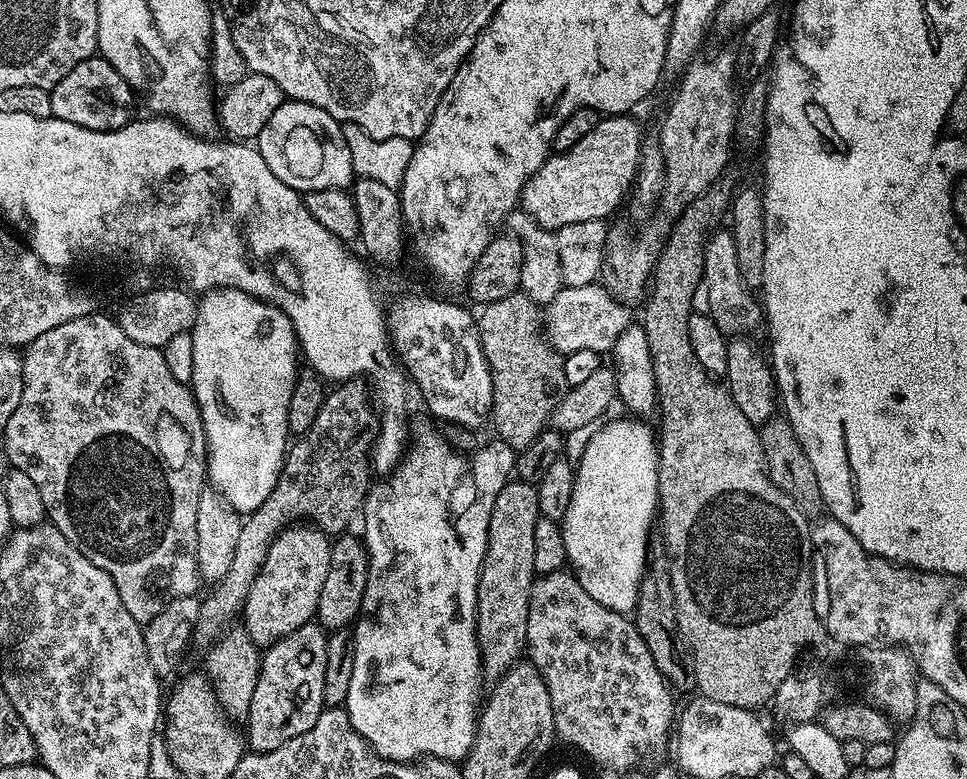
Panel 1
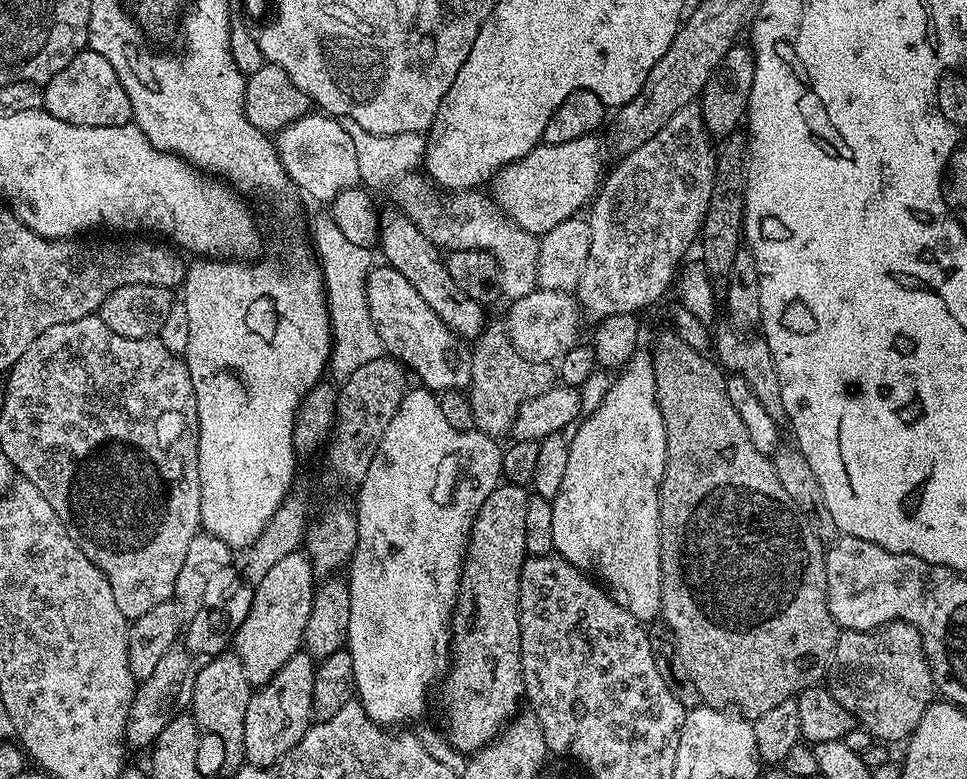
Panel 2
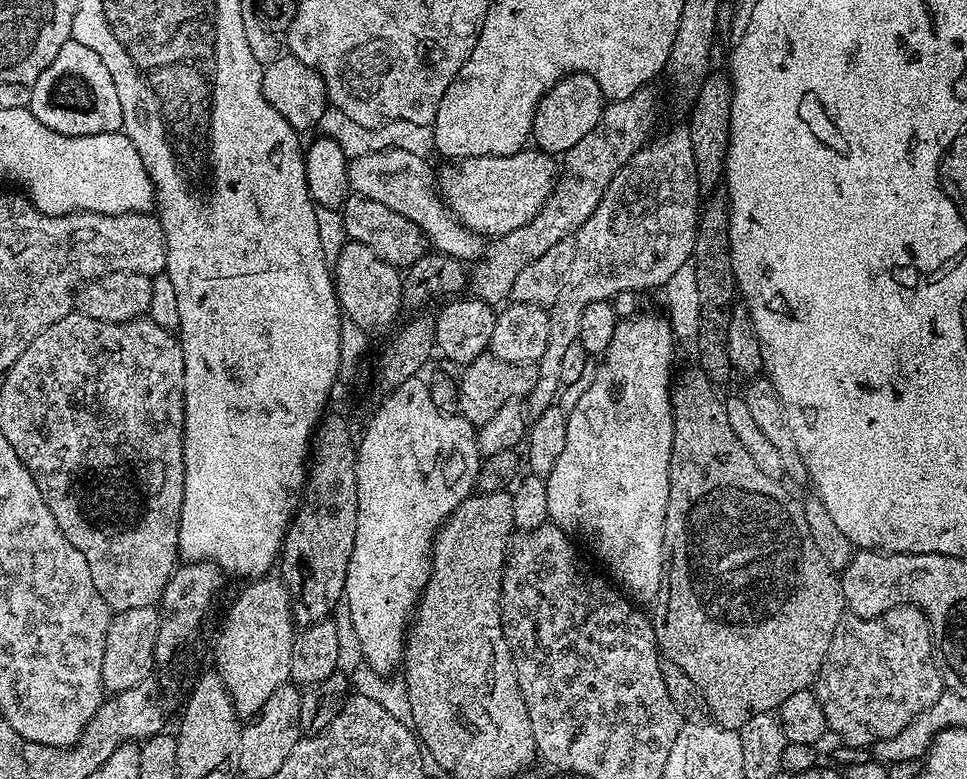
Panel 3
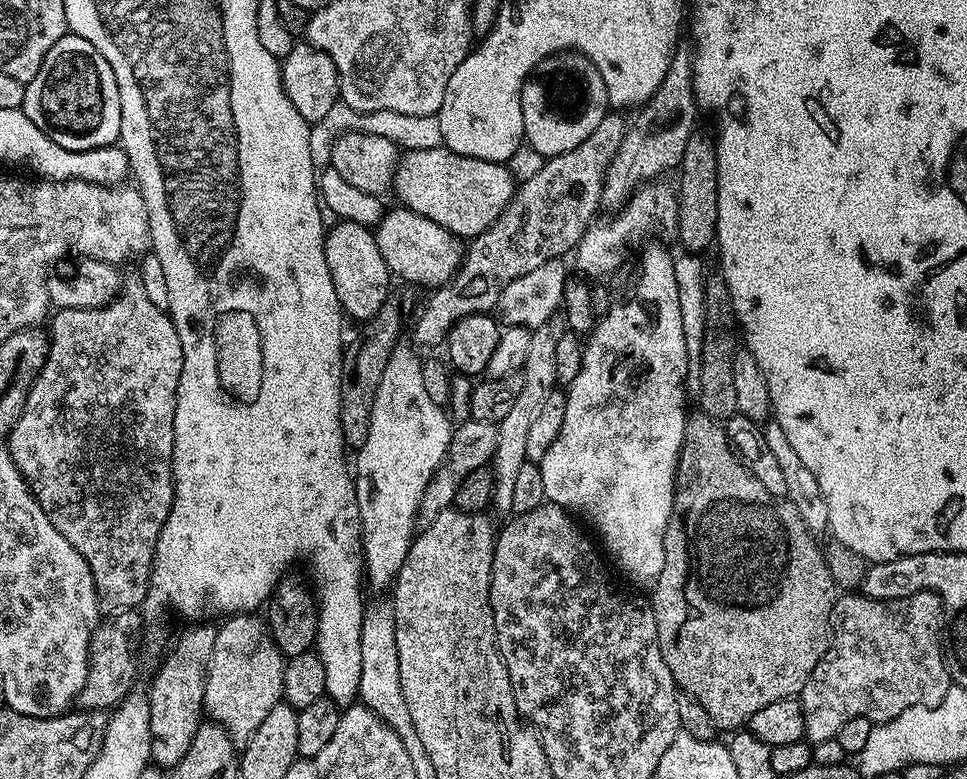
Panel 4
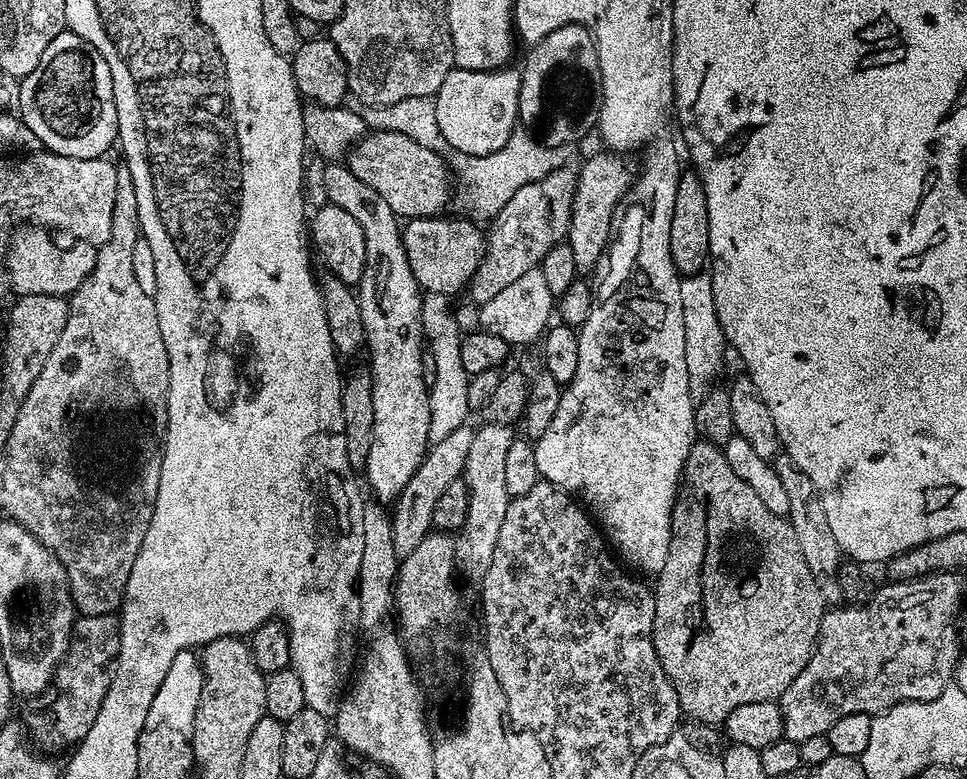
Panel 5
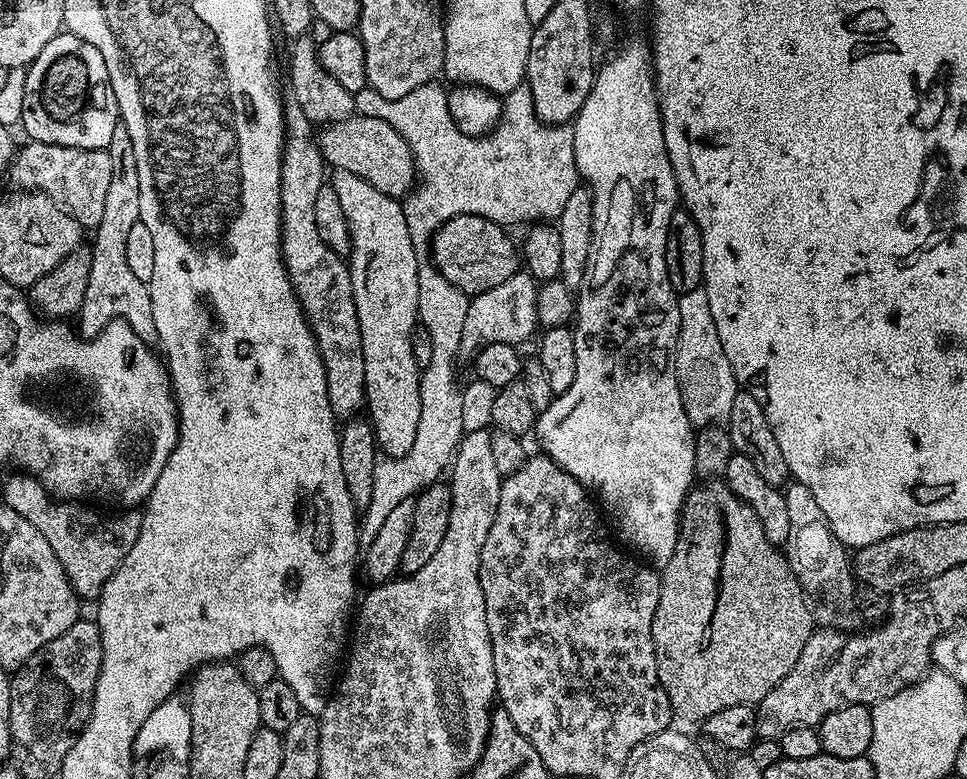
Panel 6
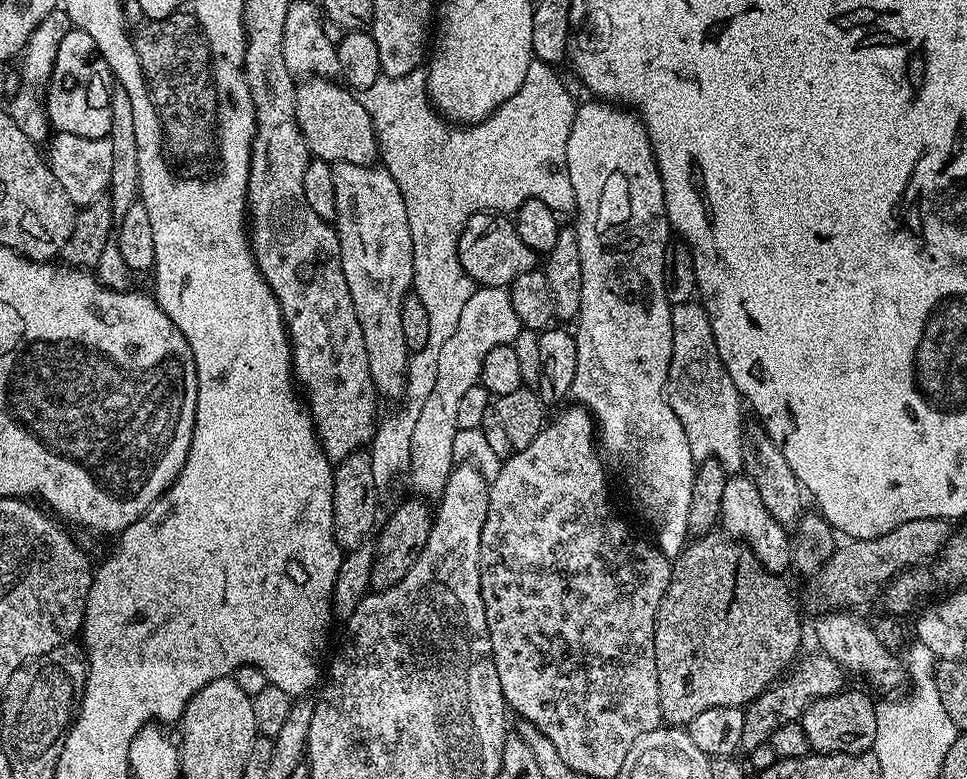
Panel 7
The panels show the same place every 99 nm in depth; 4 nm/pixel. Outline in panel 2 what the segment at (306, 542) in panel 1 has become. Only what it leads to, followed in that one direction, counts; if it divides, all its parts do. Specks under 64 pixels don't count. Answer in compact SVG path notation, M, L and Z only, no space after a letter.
M300 550L274 562L274 566L266 570L266 578L258 582L250 614L246 614L246 622L242 622L234 637L236 656L242 662L246 678L254 686L270 682L270 678L278 674L286 662L290 662L293 654L301 651L317 587L312 561Z

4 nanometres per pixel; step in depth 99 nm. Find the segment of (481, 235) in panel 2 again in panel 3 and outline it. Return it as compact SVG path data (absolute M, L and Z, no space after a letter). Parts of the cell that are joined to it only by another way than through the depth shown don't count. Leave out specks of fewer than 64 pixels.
M387 148L381 152L373 152L355 157L348 165L348 186L355 195L365 196L374 202L382 202L382 206L390 206L390 210L398 210L410 222L424 231L429 245L435 251L453 256L455 260L475 262L485 255L486 240L477 232L470 231L459 218L452 213L438 191L438 180L434 168L427 164L425 157L419 152Z

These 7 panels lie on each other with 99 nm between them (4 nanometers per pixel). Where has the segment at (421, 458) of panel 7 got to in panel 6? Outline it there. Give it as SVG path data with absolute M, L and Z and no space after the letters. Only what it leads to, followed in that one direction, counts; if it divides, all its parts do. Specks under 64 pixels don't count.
M517 270L502 286L494 286L494 290L486 290L482 294L471 297L466 310L466 323L462 325L462 342L460 343L461 353L475 354L486 344L494 342L506 342L507 344L523 345L523 340L532 336L532 331L537 331L536 322L536 289L538 282L534 277L529 276L527 271Z

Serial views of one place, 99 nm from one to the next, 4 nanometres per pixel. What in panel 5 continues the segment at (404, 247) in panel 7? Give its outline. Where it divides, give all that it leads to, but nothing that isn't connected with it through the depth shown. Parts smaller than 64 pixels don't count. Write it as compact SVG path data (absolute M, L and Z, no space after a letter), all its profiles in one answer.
M328 162L323 167L327 203L342 206L366 234L366 266L358 285L358 299L366 353L372 359L374 438L362 472L368 475L368 484L376 495L373 497L380 502L392 502L410 482L430 447L429 387L422 380L422 356L426 351L422 326L424 296L406 258L401 221L390 210L386 198L366 186L362 178L354 178L347 163Z

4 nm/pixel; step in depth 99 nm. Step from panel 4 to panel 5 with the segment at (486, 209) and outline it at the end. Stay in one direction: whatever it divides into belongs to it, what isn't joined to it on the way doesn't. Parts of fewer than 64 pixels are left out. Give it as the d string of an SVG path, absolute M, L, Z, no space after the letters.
M369 131L359 144L349 148L346 163L354 178L362 178L366 186L386 198L397 218L441 215L448 199L454 196L449 161L441 153L414 142L414 138L406 138L406 134Z

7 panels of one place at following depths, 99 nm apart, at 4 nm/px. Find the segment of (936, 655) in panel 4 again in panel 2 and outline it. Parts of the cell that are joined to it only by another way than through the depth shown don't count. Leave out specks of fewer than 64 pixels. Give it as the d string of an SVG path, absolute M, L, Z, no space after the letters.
M897 619L893 624L885 624L883 628L876 628L872 632L841 631L837 635L836 650L830 661L830 676L831 672L832 697L858 721L859 727L864 728L877 741L907 741L915 733L918 722L922 722L922 714L926 714L929 704L934 700L932 671L928 669L920 631L905 620Z

